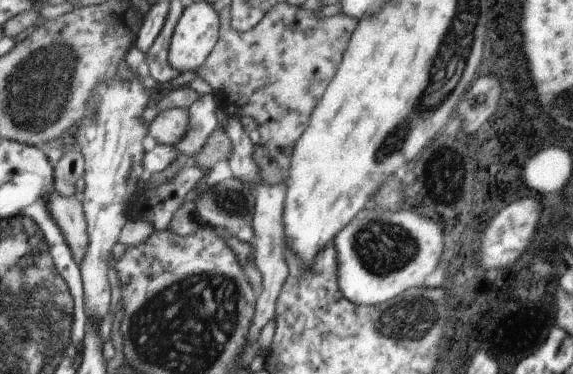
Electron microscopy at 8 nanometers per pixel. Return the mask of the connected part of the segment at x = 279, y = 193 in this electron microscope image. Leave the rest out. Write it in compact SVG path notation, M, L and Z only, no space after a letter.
M280 182L276 186L252 186L254 188L254 218L252 218L252 230L254 230L254 240L252 240L252 248L254 248L254 264L262 274L262 288L258 290L258 310L254 312L254 324L250 324L250 336L248 336L248 346L260 336L260 330L264 328L266 322L270 322L274 318L276 312L276 298L282 290L284 280L288 278L288 264L286 264L286 240L284 240L284 222L282 222L282 214L284 214L284 198L286 198L286 182Z

